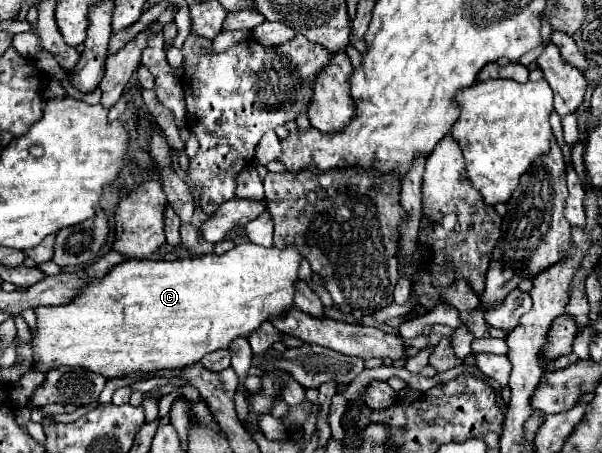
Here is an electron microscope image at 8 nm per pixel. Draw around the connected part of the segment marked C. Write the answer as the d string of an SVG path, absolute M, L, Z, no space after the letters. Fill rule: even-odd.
M240 243L224 255L208 253L194 259L156 261L128 259L114 267L102 281L88 283L70 303L60 307L38 307L38 333L34 335L34 369L50 371L60 365L84 367L102 373L106 379L130 371L180 369L198 363L204 355L228 349L236 337L250 337L264 321L278 317L294 307L298 267L302 263L296 247L262 247Z

